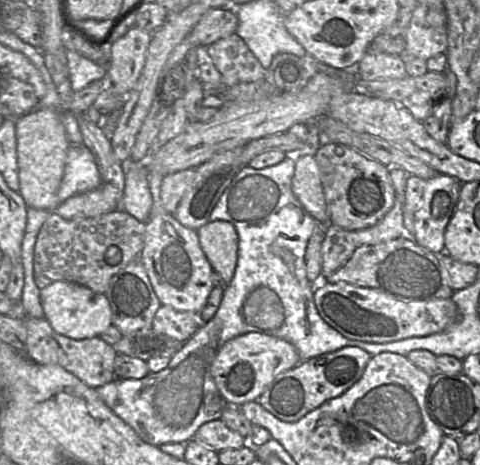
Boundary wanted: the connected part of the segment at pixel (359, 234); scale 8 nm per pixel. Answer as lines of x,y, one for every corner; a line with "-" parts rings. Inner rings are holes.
395,196
393,208
377,225
365,230
349,232
357,248
362,245
377,245
407,236
403,224
402,204

